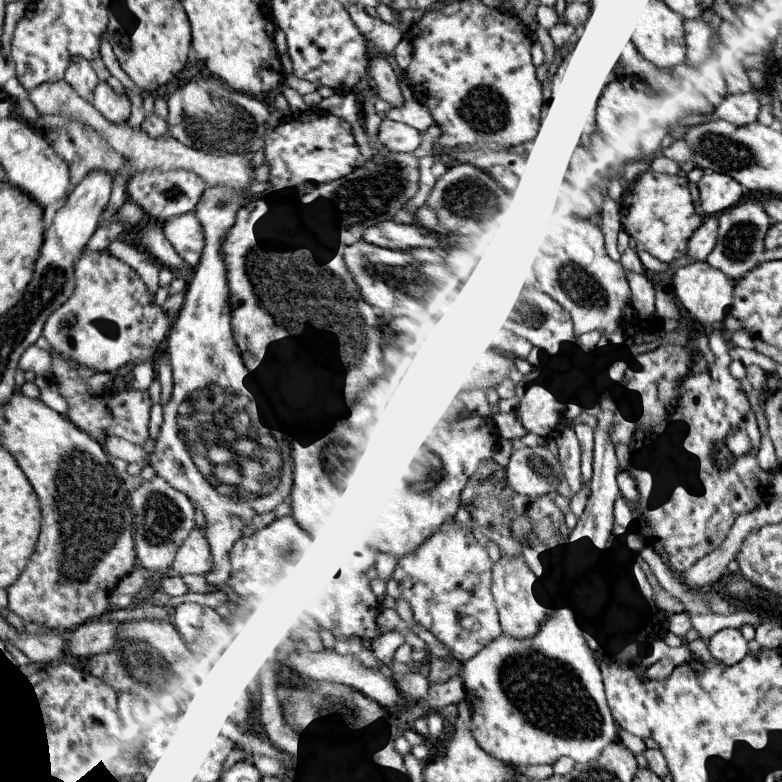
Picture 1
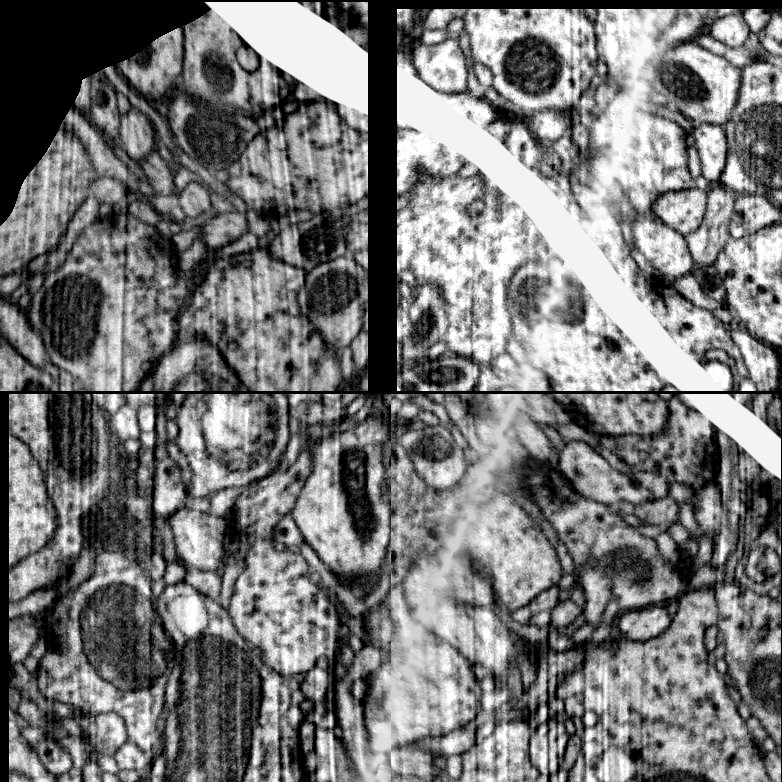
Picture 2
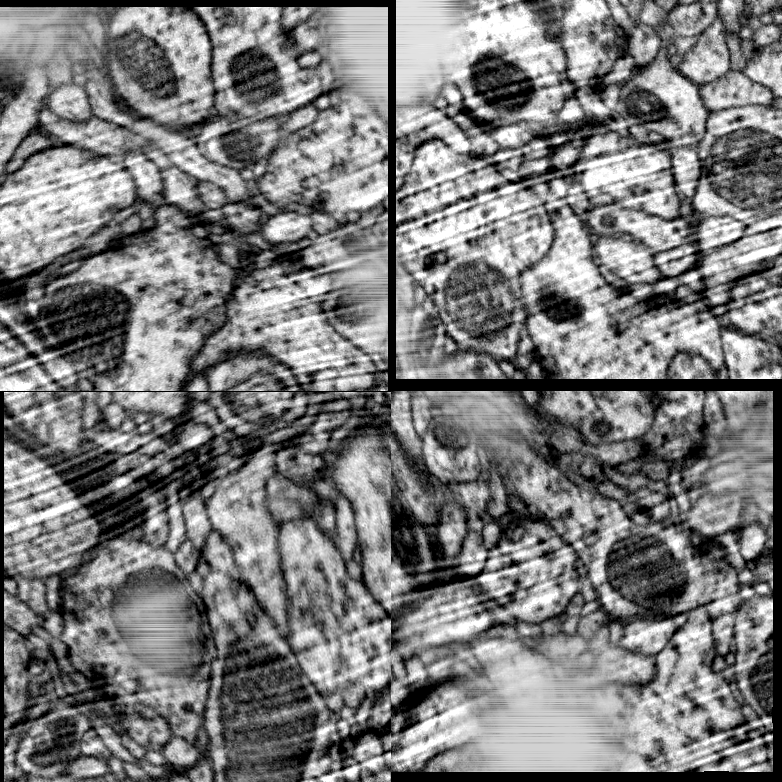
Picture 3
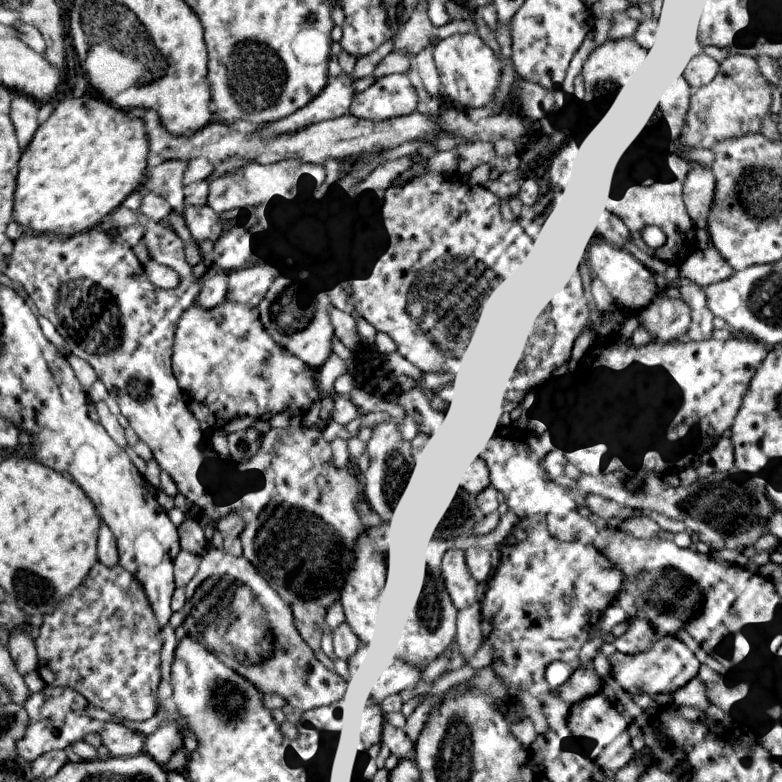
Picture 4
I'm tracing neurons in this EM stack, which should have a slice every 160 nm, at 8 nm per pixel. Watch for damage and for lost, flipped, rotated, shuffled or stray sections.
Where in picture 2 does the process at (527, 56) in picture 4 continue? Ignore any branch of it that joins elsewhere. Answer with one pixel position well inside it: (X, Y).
(623, 46)

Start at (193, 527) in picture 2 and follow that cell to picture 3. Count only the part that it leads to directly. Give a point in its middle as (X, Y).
(237, 505)

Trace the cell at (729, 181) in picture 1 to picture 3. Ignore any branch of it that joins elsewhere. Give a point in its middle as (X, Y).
(685, 165)

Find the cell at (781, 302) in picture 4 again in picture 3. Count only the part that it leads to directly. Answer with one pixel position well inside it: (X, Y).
(765, 237)

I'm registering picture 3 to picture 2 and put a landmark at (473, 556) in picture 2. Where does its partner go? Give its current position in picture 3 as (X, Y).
(497, 577)

